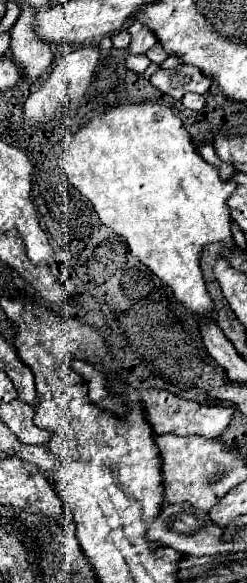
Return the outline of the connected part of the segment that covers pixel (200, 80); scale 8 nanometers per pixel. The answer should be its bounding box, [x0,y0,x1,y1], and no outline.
[149,64,212,101]

